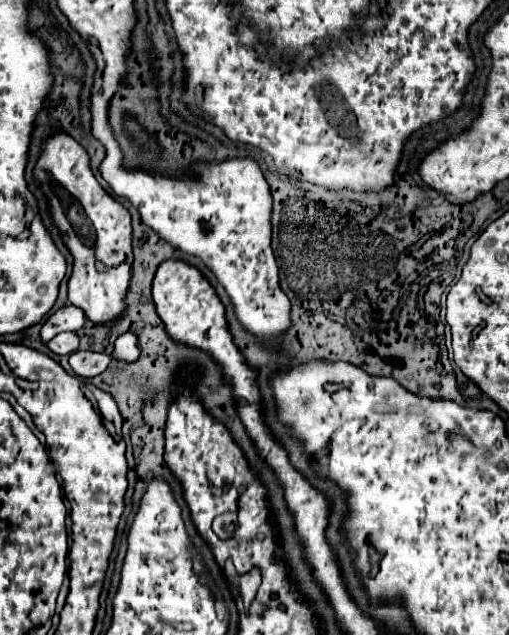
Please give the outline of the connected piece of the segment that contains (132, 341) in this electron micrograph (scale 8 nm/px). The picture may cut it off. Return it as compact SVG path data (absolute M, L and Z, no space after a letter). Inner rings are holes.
M124 331L122 335L118 335L116 343L114 343L113 359L134 363L140 357L140 343L138 343L138 335L132 331Z

